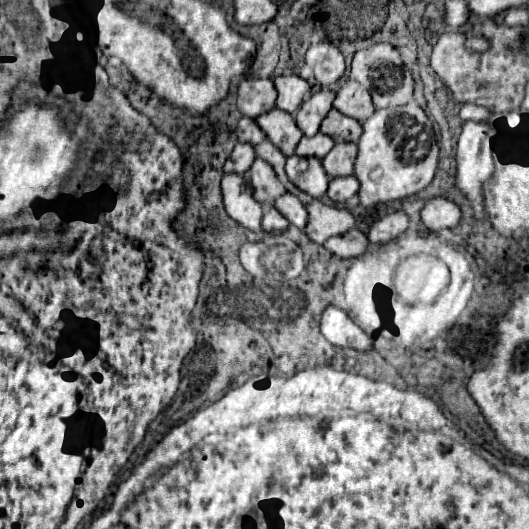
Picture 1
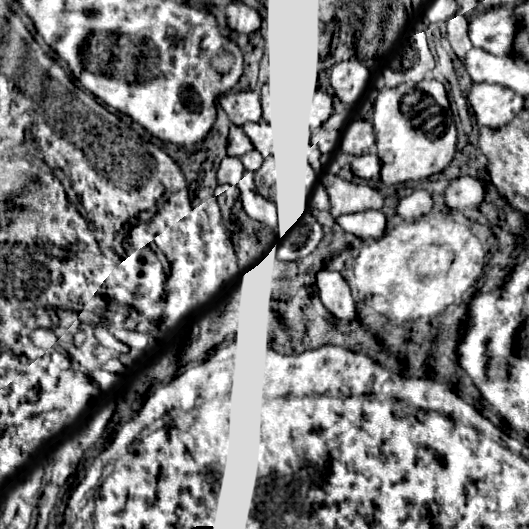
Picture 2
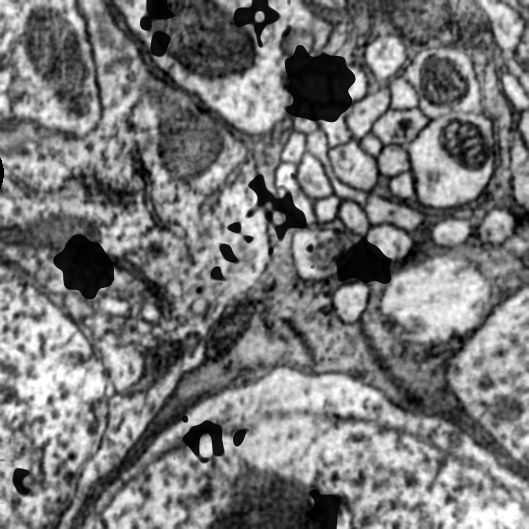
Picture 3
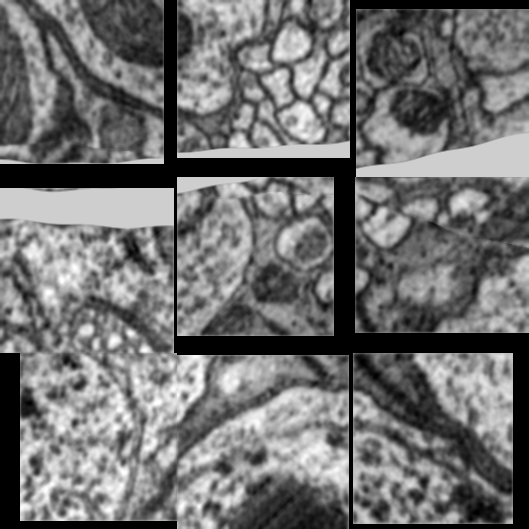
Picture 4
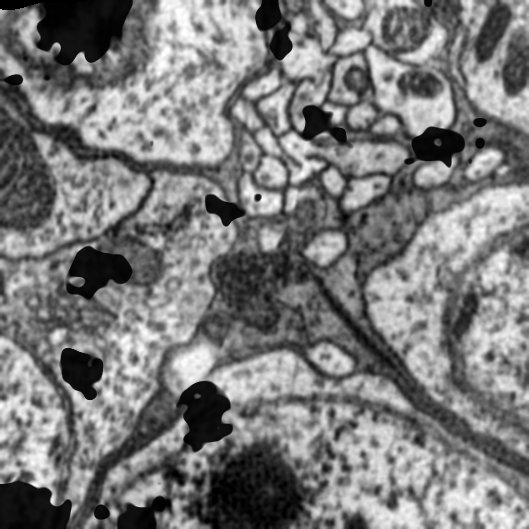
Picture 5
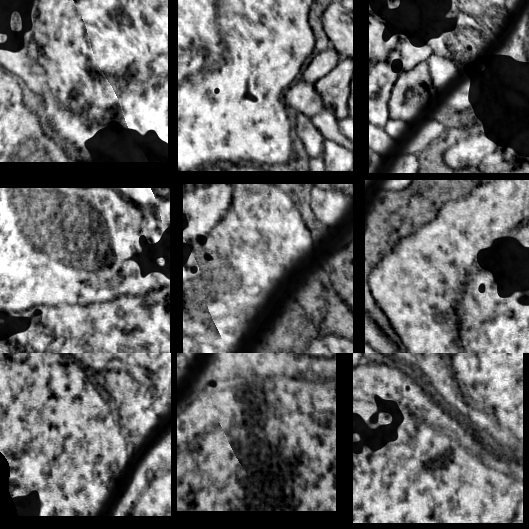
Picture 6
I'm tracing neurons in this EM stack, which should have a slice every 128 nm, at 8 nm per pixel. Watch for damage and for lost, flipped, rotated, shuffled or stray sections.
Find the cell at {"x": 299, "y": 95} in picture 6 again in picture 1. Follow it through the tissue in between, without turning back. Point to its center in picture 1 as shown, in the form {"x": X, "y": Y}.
{"x": 249, "y": 132}

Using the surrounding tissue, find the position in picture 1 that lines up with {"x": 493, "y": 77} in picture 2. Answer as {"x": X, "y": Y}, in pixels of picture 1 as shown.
{"x": 480, "y": 92}

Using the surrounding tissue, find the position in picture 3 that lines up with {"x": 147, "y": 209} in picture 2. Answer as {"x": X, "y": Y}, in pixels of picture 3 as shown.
{"x": 207, "y": 182}

